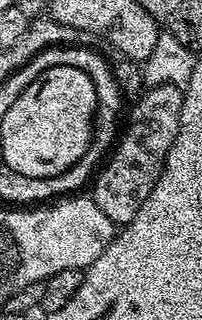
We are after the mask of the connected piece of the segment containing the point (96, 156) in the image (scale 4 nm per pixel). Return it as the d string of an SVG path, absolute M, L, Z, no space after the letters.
M58 45L46 48L33 58L36 63L53 63L56 67L67 65L75 69L83 69L83 73L87 73L87 77L91 77L91 81L95 85L95 93L97 94L97 118L93 128L93 140L89 143L89 148L83 153L81 160L75 165L71 165L71 169L67 169L57 175L59 176L57 189L61 187L61 197L68 196L70 193L80 192L77 190L85 182L86 186L94 178L95 172L102 166L107 152L114 146L115 140L119 135L117 118L120 117L121 105L123 106L121 87L116 83L114 68L111 66L110 60L105 60L97 51L99 50L94 49L92 46Z

